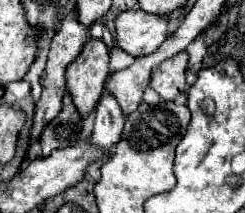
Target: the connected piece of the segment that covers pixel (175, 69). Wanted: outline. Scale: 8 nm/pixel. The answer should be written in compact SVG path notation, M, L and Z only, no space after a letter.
M179 52L155 66L155 70L151 72L149 86L163 100L175 100L177 94L185 92L185 70L187 70L187 52Z

